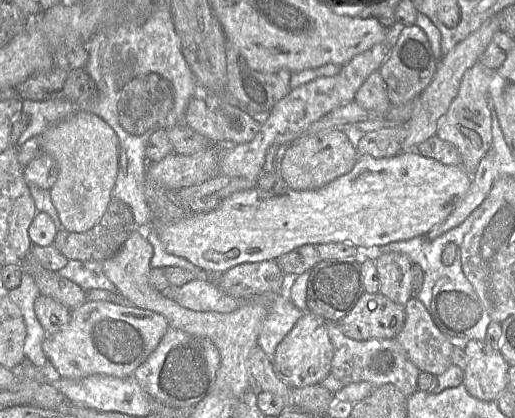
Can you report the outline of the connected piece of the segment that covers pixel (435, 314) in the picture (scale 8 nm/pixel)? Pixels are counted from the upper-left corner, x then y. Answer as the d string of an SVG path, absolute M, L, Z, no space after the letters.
M482 206L476 208L459 226L447 231L434 240L426 236L417 236L405 241L392 242L384 246L357 248L360 263L364 259L375 261L388 252L406 255L413 264L419 265L424 273L424 282L417 295L429 312L438 330L455 347L465 350L470 340L485 341L487 327L491 318L482 305L473 286L465 277L461 264L461 246L465 235L474 221L482 214Z

